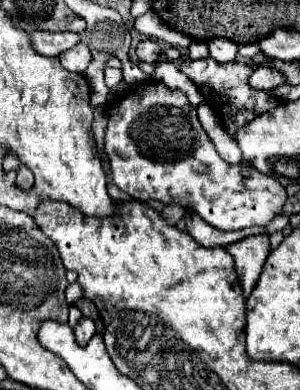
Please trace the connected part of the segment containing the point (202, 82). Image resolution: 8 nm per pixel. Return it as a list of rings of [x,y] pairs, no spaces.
[[[183,59],[179,69],[197,85],[197,89],[203,93],[205,101],[211,103],[217,113],[219,113],[219,119],[225,127],[225,131],[229,135],[237,133],[237,129],[245,127],[249,121],[253,121],[253,117],[261,115],[261,113],[267,113],[269,109],[277,107],[279,105],[279,99],[271,93],[271,91],[259,91],[259,89],[253,89],[253,93],[243,93],[241,87],[249,85],[249,77],[253,75],[255,71],[255,65],[245,65],[245,63],[219,63],[215,59],[199,59],[199,61],[193,61],[193,59]]]

